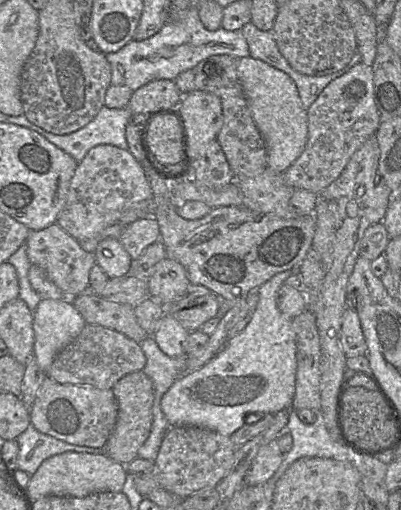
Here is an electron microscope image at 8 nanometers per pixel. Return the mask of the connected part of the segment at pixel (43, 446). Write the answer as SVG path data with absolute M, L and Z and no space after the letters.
M31 424L16 438L16 441L19 446L17 469L29 475L33 475L44 460L64 452L104 453L103 448L74 445L43 434Z

